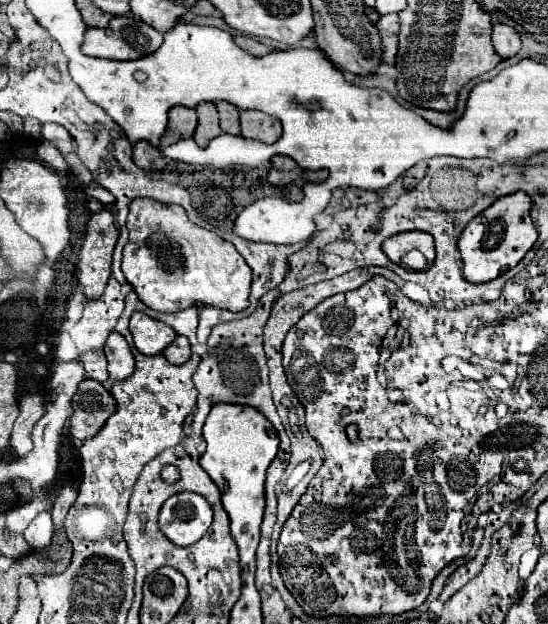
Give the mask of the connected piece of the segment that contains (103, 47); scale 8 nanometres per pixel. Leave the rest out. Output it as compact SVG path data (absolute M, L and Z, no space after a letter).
M115 16L109 28L89 28L81 50L97 58L137 60L153 54L161 44L163 34L149 24L129 16Z

